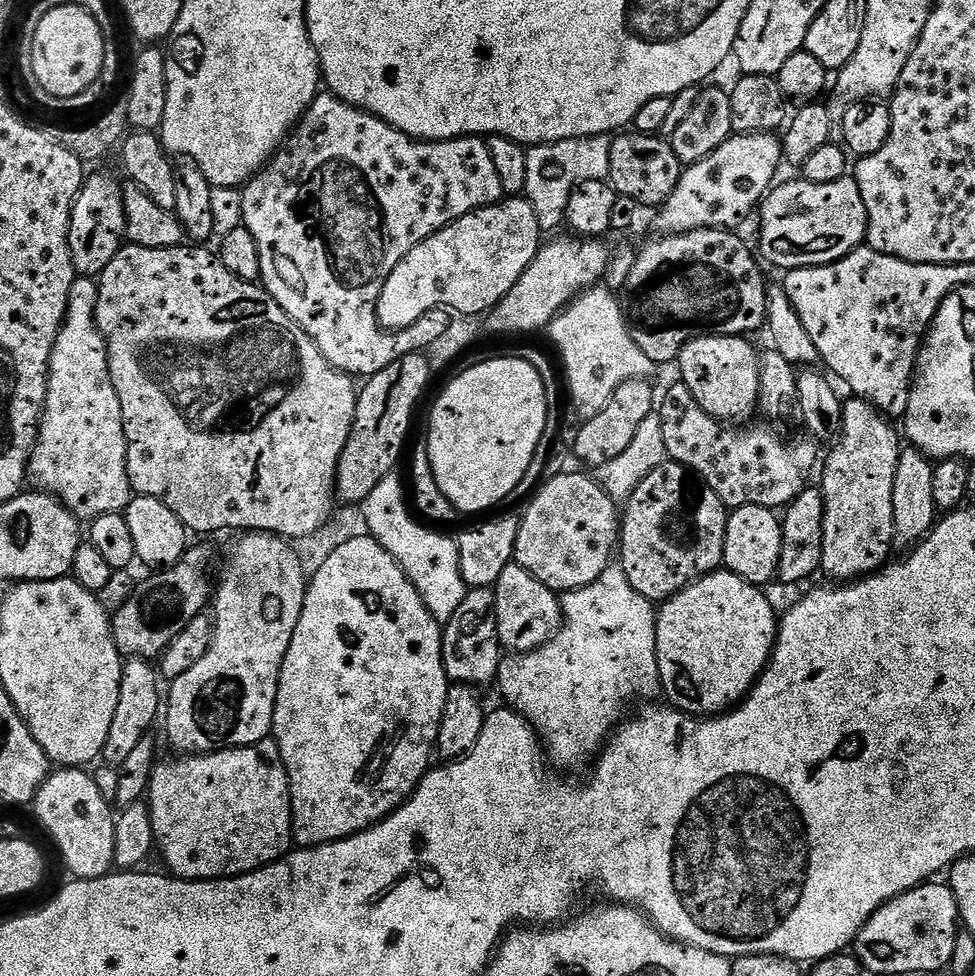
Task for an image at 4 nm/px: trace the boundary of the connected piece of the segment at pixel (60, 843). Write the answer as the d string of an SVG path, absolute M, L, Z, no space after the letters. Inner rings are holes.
M65 767L53 771L36 791L34 809L41 826L52 835L65 866L73 872L71 875L82 880L97 880L99 876L109 875L114 868L116 816L113 805L102 798L95 779L84 772L87 771Z

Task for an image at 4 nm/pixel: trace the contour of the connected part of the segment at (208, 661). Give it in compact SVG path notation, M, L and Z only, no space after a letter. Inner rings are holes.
M270 532L240 534L224 556L224 569L210 600L210 619L214 629L206 654L186 674L171 681L166 692L168 740L180 754L220 752L223 748L245 748L269 739L278 698L278 682L290 638L302 618L309 577L287 539Z

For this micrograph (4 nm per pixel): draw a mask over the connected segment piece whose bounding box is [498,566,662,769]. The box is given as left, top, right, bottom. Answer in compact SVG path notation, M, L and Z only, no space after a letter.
M609 566L597 580L590 582L590 586L582 586L573 592L563 593L560 601L560 610L562 613L562 623L559 632L551 640L545 642L538 650L509 655L501 663L498 685L500 684L500 692L504 695L503 703L511 708L513 712L518 713L519 716L523 716L532 725L537 736L540 737L542 751L547 763L553 769L584 767L584 769L587 769L599 757L602 751L602 745L607 741L608 737L616 731L618 725L625 719L626 713L624 711L631 704L637 703L636 705L639 705L641 702L652 702L661 695L658 650L656 649L657 609L654 607L653 601L647 600L642 594L638 594L638 590L634 590L634 586L630 586L630 578L626 578L626 574L620 567Z

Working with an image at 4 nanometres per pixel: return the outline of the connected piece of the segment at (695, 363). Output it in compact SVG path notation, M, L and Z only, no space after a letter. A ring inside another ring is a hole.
M700 336L692 340L680 351L678 369L679 379L694 394L694 402L706 410L715 420L721 422L748 422L757 411L760 402L760 357L758 348L751 344L751 339L742 336Z

